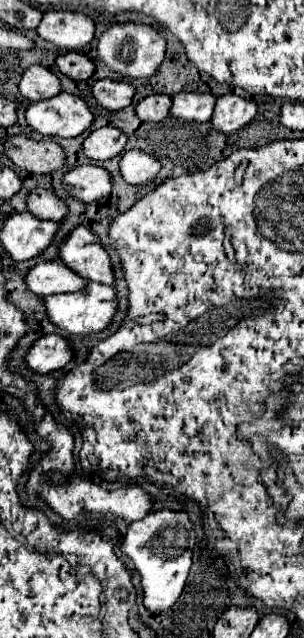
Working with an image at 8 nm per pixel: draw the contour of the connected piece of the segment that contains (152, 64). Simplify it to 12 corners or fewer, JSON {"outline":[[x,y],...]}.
{"outline":[[126,22],[96,52],[124,78],[150,78],[164,60],[152,26]]}

